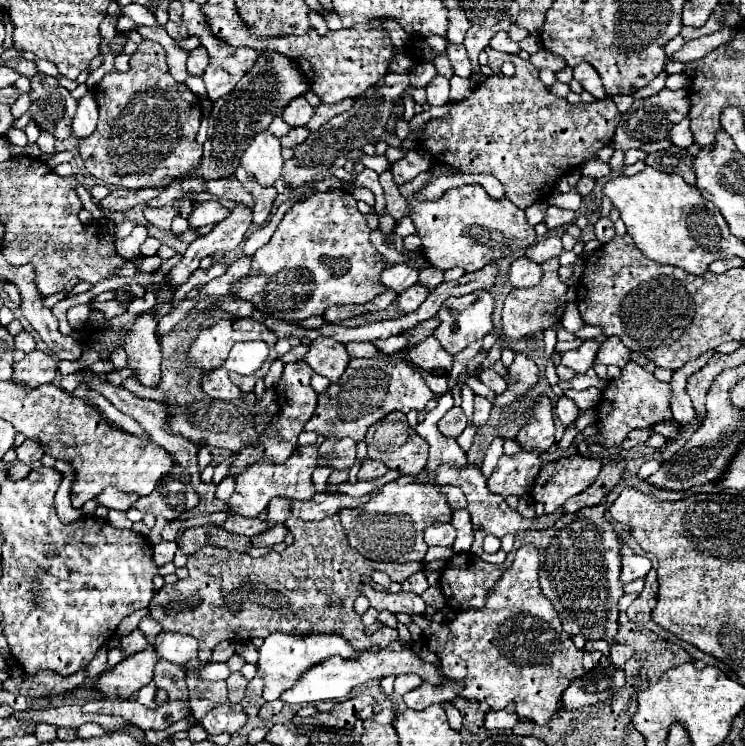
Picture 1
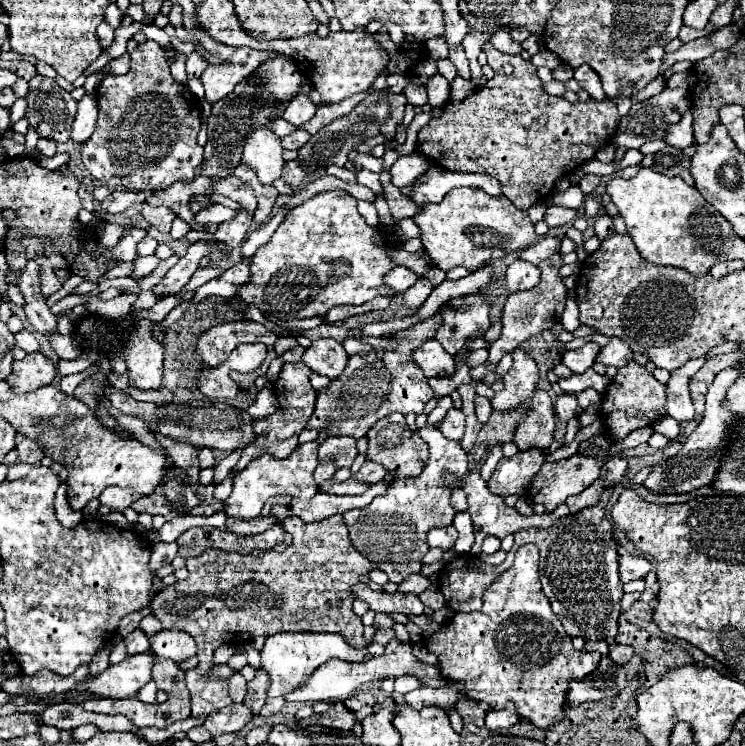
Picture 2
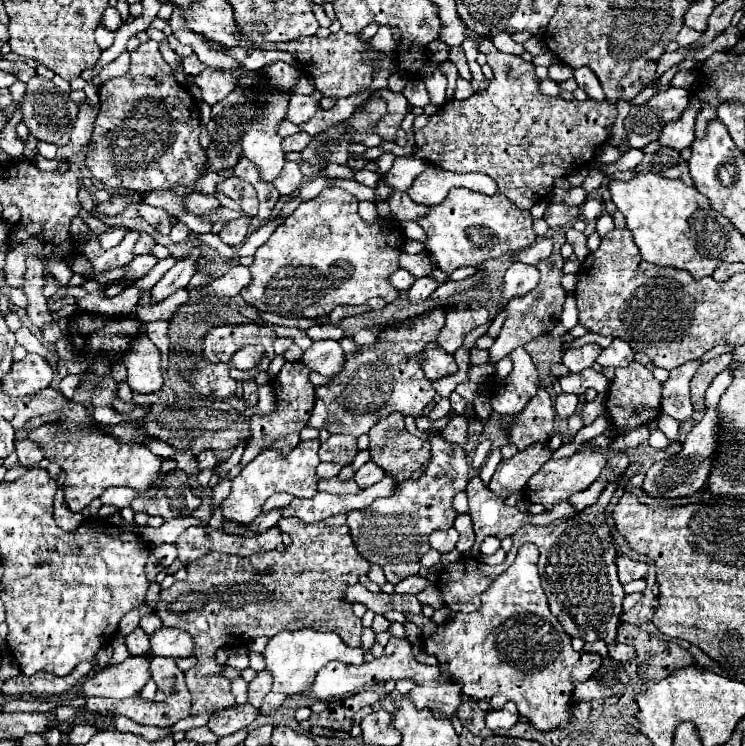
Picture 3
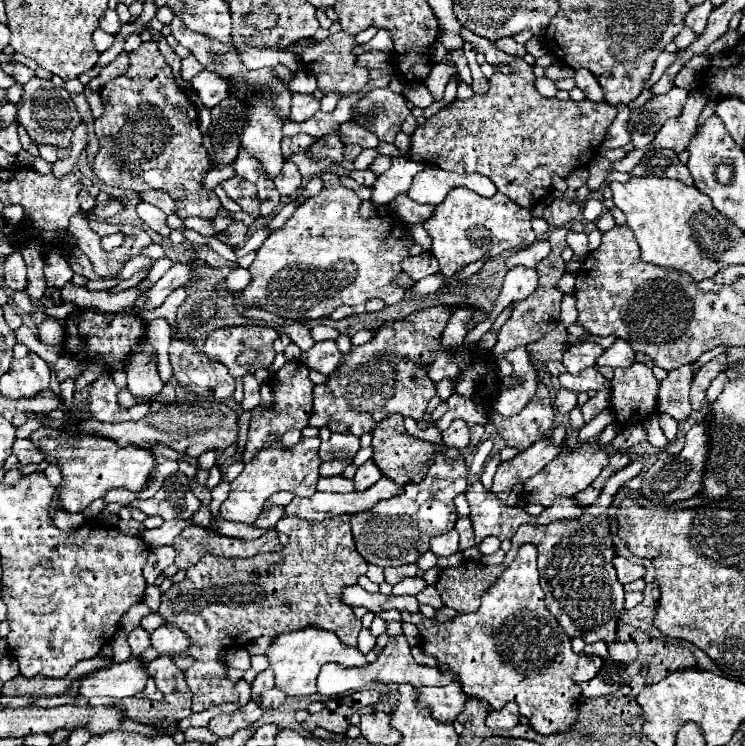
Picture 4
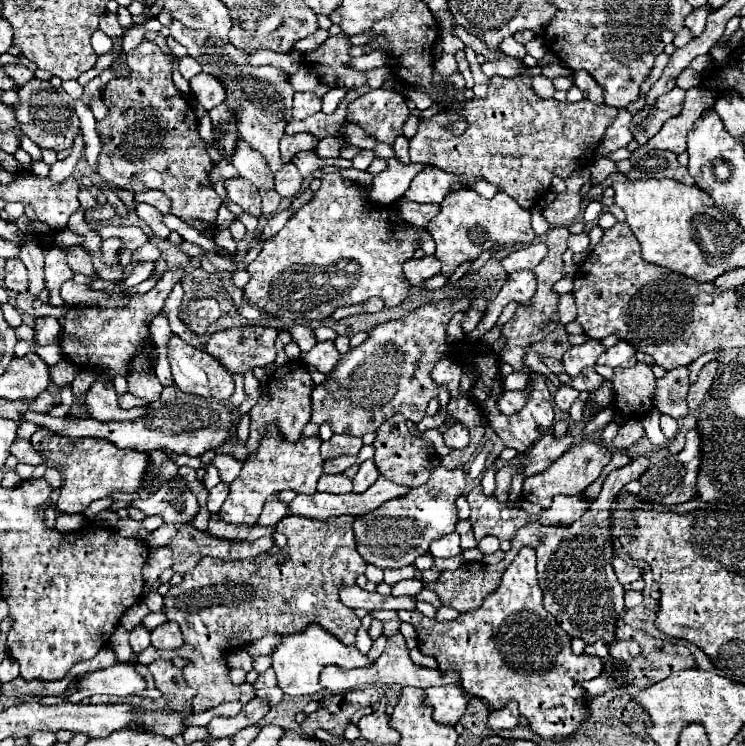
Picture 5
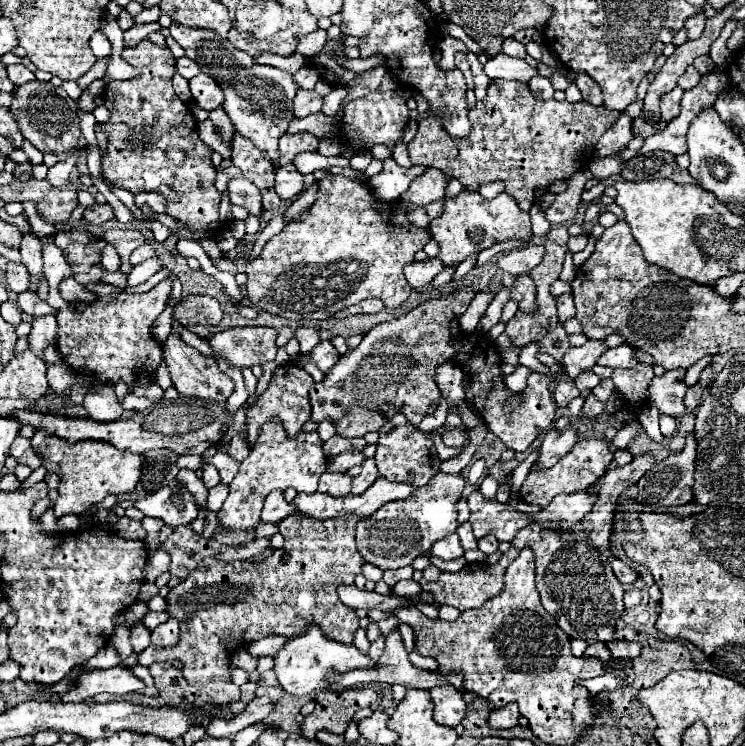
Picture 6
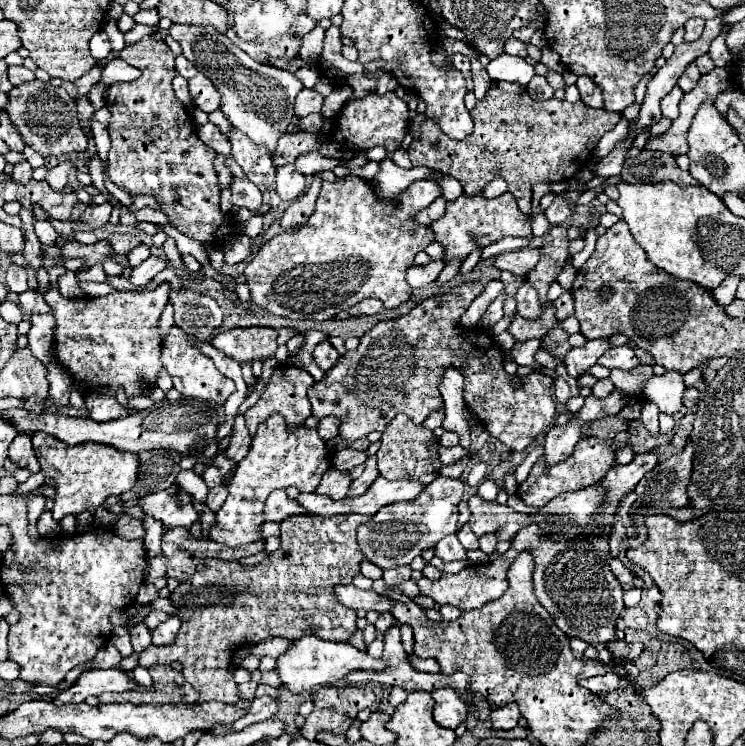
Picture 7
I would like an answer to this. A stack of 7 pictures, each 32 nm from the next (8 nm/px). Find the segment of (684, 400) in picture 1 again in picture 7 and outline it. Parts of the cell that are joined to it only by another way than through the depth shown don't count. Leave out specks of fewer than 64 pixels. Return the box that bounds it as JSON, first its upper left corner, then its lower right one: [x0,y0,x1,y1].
[642,372,686,414]

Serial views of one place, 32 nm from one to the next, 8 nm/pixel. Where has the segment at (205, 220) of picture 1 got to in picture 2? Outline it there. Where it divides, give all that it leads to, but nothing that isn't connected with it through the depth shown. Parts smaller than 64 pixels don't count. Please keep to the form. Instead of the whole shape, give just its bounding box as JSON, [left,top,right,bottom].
[194,204,236,224]

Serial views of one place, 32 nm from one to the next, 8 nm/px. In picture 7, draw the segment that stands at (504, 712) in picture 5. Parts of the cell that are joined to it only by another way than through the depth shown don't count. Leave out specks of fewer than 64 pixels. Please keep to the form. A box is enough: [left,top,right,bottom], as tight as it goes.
[492,704,520,730]

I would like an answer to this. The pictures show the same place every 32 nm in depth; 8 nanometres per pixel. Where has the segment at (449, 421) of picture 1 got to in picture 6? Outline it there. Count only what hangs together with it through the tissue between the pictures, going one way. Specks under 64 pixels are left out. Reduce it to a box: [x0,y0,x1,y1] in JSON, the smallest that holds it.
[442,428,466,446]

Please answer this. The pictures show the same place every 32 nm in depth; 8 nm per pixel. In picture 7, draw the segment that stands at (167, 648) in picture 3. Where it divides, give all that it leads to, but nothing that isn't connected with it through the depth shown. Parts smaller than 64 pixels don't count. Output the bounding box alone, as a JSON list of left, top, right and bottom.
[152,616,182,646]

